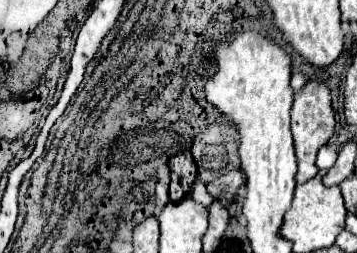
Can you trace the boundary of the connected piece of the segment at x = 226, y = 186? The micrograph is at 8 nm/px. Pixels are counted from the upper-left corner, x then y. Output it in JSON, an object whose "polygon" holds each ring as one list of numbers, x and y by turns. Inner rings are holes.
{"polygon":[[230,171,230,173,226,173,226,175,220,175,216,181,208,183,206,187,208,187,208,193,210,193,216,201,226,203,226,201,232,199,232,195,236,195,236,191,238,191,238,187,240,187,242,183,244,183,242,173,240,173,240,171]]}

